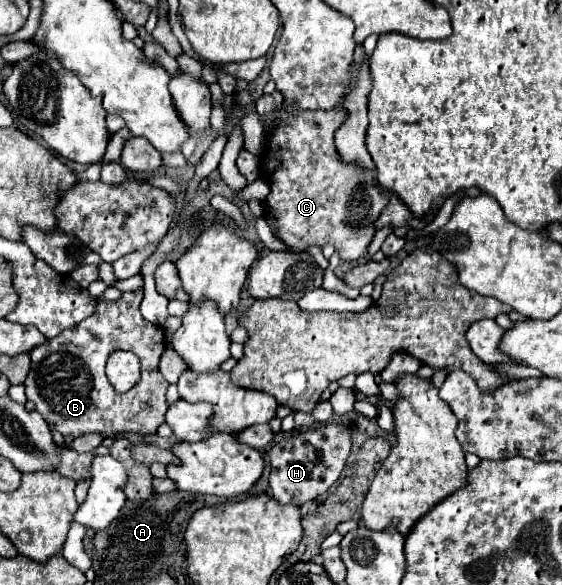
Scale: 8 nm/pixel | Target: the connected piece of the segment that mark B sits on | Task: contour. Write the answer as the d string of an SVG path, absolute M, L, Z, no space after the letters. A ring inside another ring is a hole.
M142 290L124 292L114 302L102 300L90 318L30 350L32 368L24 382L26 398L36 404L42 418L60 434L70 434L74 438L86 432L100 432L102 436L120 432L154 434L164 422L168 382L158 370L158 360L166 348L164 330L142 318L138 310L140 302ZM116 350L134 352L142 364L140 380L124 394L114 390L104 372L108 356Z

